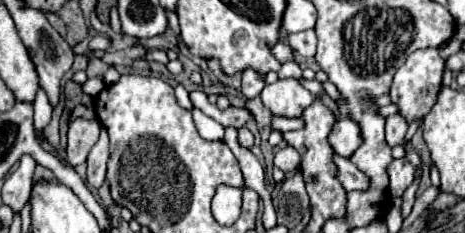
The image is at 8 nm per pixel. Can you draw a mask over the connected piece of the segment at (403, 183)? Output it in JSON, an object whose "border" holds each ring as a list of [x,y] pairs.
{"border":[[[399,158],[393,160],[387,168],[391,184],[389,184],[389,194],[391,196],[401,196],[405,192],[405,188],[413,182],[415,178],[415,168],[407,158]]]}

